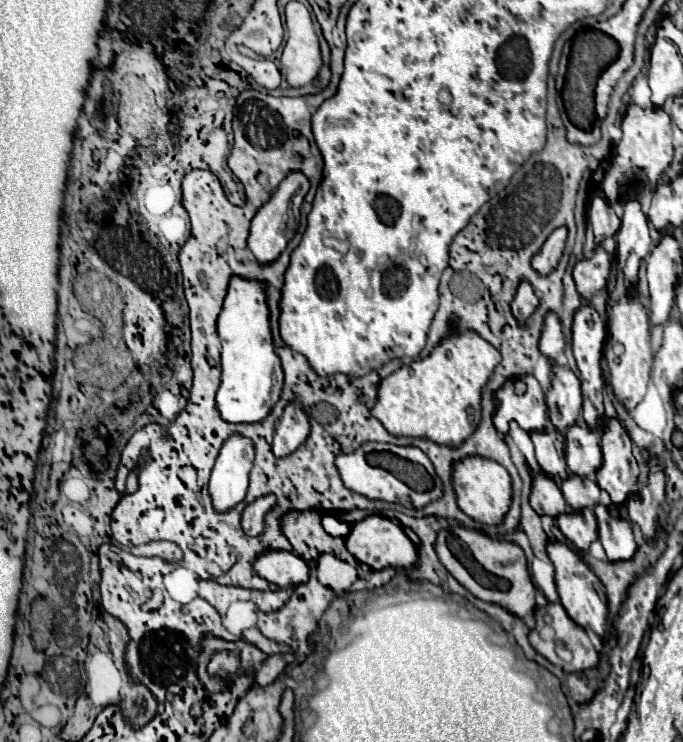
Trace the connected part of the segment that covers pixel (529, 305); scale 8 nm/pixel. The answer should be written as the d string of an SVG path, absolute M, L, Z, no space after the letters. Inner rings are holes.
M521 282L521 288L519 288L519 292L517 292L517 296L515 296L513 304L511 304L513 316L515 316L517 324L525 326L527 320L537 310L537 306L539 306L539 300L533 296L533 290L531 290L529 282Z

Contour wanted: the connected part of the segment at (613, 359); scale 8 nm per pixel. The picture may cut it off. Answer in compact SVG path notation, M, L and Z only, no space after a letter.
M627 294L619 304L615 304L609 312L609 342L605 348L605 360L609 364L609 384L617 396L617 400L625 406L631 414L635 406L643 400L649 370L651 370L651 330L649 330L649 316L641 302L641 294Z

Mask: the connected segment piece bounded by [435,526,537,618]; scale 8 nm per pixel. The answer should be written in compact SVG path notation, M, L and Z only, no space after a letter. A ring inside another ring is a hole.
M447 528L441 530L437 536L437 554L441 564L451 572L451 576L463 584L475 598L483 602L497 604L517 618L533 616L537 604L535 604L535 584L527 570L525 554L519 546L509 542L491 540L489 536L467 530L467 528ZM495 576L495 578L493 578Z

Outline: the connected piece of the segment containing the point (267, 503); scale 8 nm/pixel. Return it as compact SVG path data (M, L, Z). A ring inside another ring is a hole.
M261 496L243 510L241 528L247 536L259 536L265 530L265 516L277 504L275 496Z

